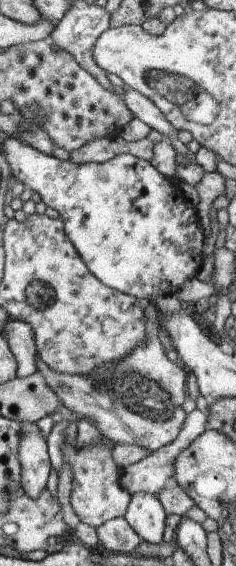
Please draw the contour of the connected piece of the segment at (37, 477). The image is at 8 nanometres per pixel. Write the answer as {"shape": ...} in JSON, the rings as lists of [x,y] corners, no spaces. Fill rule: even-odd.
{"shape":[[[21,422],[22,432],[18,440],[18,462],[20,462],[20,487],[28,498],[38,498],[46,490],[50,461],[46,443],[35,423]]]}

